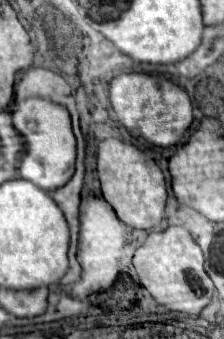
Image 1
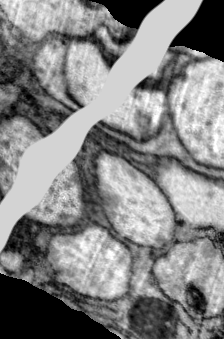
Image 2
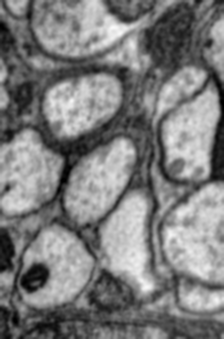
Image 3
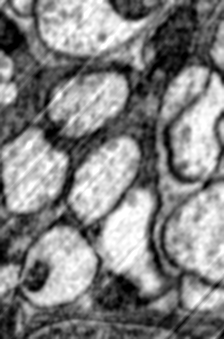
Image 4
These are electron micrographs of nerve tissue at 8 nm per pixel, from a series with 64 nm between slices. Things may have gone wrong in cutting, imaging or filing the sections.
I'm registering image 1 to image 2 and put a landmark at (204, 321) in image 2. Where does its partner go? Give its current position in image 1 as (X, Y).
(210, 298)

